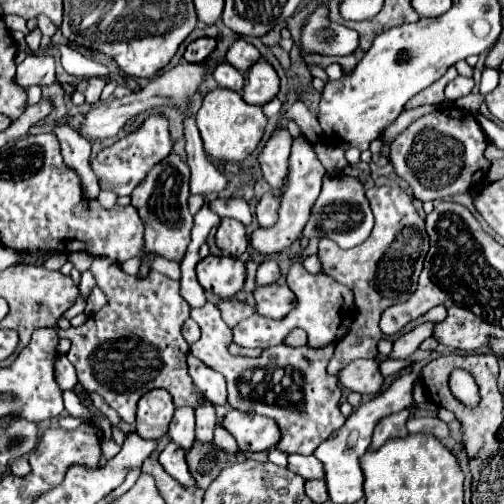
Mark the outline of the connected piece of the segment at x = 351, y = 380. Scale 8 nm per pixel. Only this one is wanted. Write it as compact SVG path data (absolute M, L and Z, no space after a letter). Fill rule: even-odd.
M364 358L346 364L336 378L344 388L360 394L370 394L370 396L378 394L384 382L378 368L378 360L364 360Z

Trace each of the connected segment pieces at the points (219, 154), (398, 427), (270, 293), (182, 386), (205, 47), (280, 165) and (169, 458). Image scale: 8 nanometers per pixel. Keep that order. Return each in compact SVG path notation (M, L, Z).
M216 88L206 94L202 108L196 116L198 130L204 140L204 150L216 158L216 160L228 160L228 162L244 162L262 142L268 116L262 112L260 106L250 106L242 100L240 92Z
M404 408L392 416L386 416L378 422L376 430L374 430L374 438L372 438L372 444L370 448L378 448L382 446L388 438L396 438L396 436L406 436L408 430L406 430L406 420L410 416L410 408Z
M272 284L272 286L256 288L254 298L256 298L258 314L276 318L276 320L284 318L296 306L296 296L286 284Z
M94 258L90 272L96 278L96 284L108 292L108 306L104 306L100 312L92 314L80 328L70 328L70 330L60 330L60 338L70 338L72 348L68 350L66 358L74 364L80 384L104 398L104 402L114 408L124 422L134 424L136 416L136 404L138 400L154 390L162 388L168 390L174 398L176 406L196 406L196 396L200 396L200 390L188 376L186 368L186 352L188 352L188 342L182 338L182 324L190 316L190 306L186 300L180 296L180 282L172 280L164 274L152 272L146 278L136 278L126 272L122 272L120 264L110 260L110 258Z
M198 38L194 42L188 44L186 52L184 52L184 58L188 62L200 62L200 60L206 60L212 56L212 52L216 50L216 38Z
M280 130L278 134L270 136L270 140L264 144L264 148L258 156L262 176L270 184L270 188L282 188L284 186L284 178L288 174L290 146L292 146L290 132Z
M168 444L162 452L160 452L160 464L162 468L174 478L178 480L184 488L194 488L196 482L188 470L188 464L186 464L186 452L176 446L176 444Z

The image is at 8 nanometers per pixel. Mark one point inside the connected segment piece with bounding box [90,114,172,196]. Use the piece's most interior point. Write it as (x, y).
(120, 167)

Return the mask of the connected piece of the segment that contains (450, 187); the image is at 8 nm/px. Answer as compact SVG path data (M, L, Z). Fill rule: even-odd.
M446 106L424 114L398 134L392 142L390 158L396 174L410 184L414 196L426 202L462 194L484 180L490 168L490 162L484 156L486 146L488 138L474 114L456 106Z

